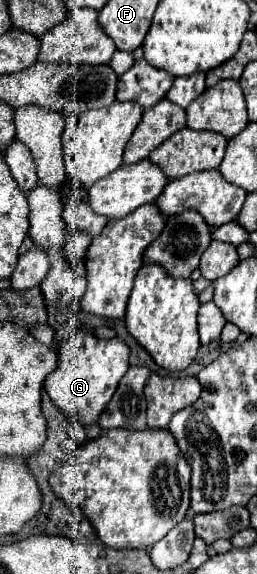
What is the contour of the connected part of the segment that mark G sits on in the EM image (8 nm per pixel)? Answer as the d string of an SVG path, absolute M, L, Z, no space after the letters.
M78 329L70 339L58 347L58 367L46 377L44 389L68 417L84 421L84 425L96 423L98 413L104 411L118 381L128 371L130 347L122 339L100 339L88 329Z

